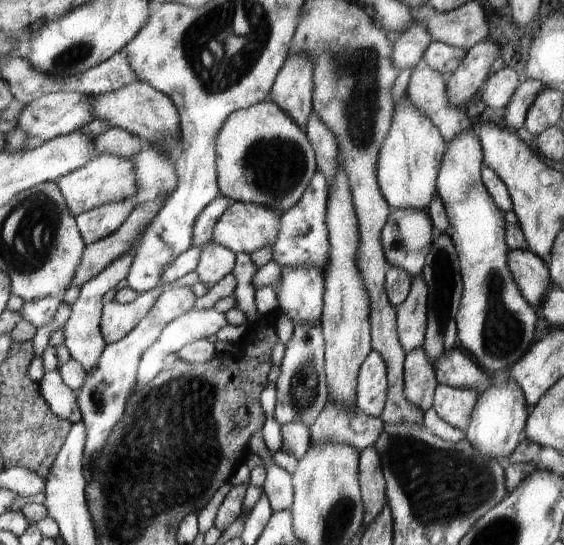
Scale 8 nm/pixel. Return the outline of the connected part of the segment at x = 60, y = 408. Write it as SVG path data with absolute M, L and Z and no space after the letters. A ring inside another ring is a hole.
M60 367L49 371L41 383L43 394L57 416L70 420L73 424L82 420L76 396L71 386L65 382Z

